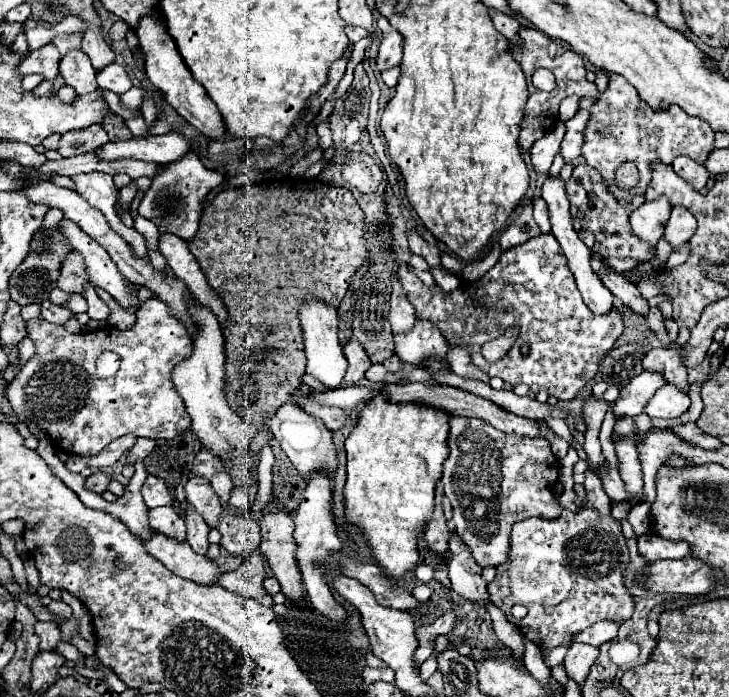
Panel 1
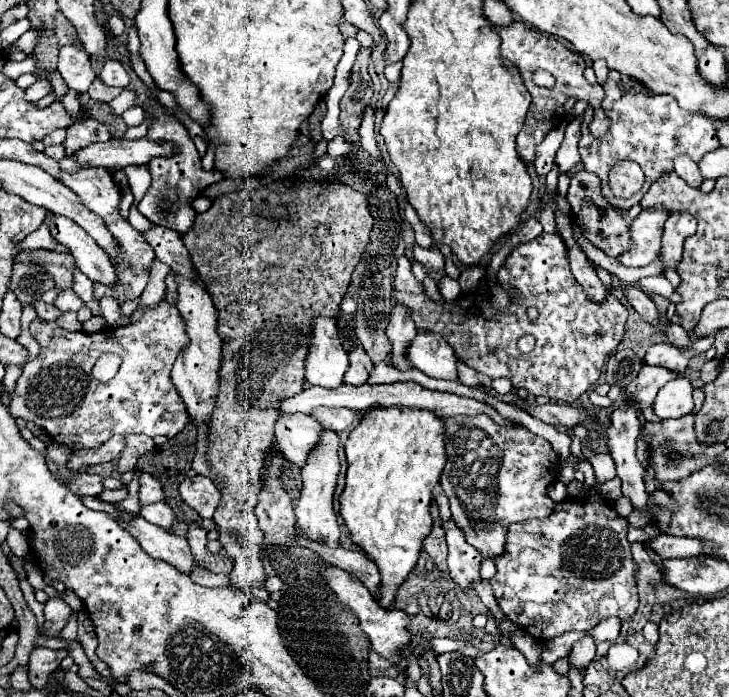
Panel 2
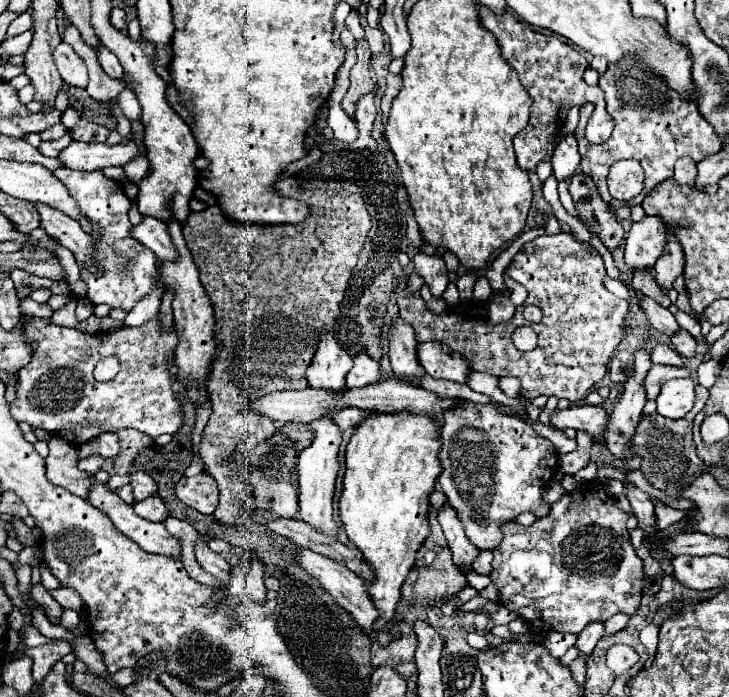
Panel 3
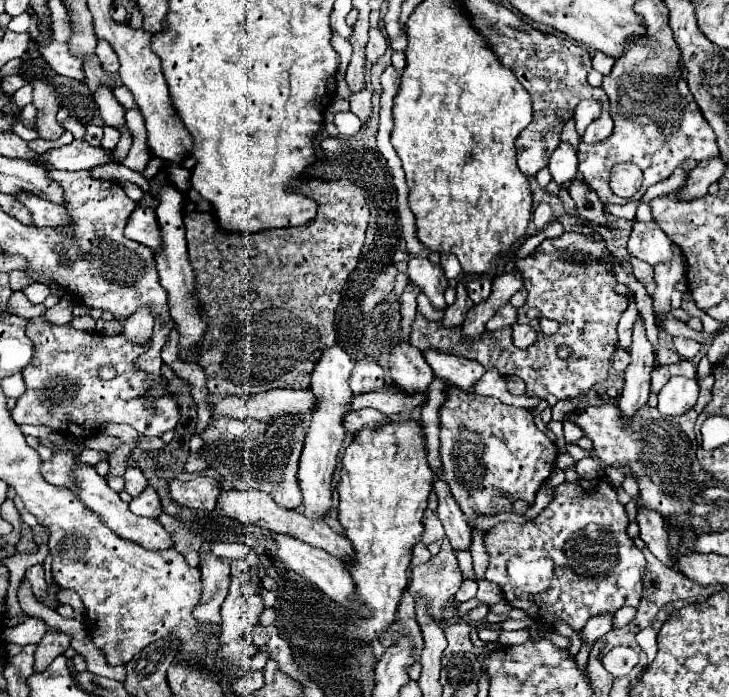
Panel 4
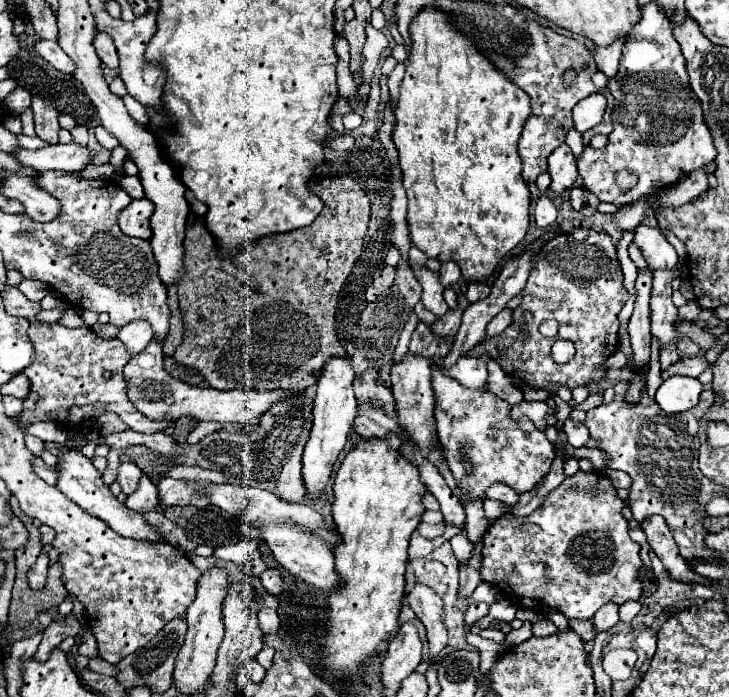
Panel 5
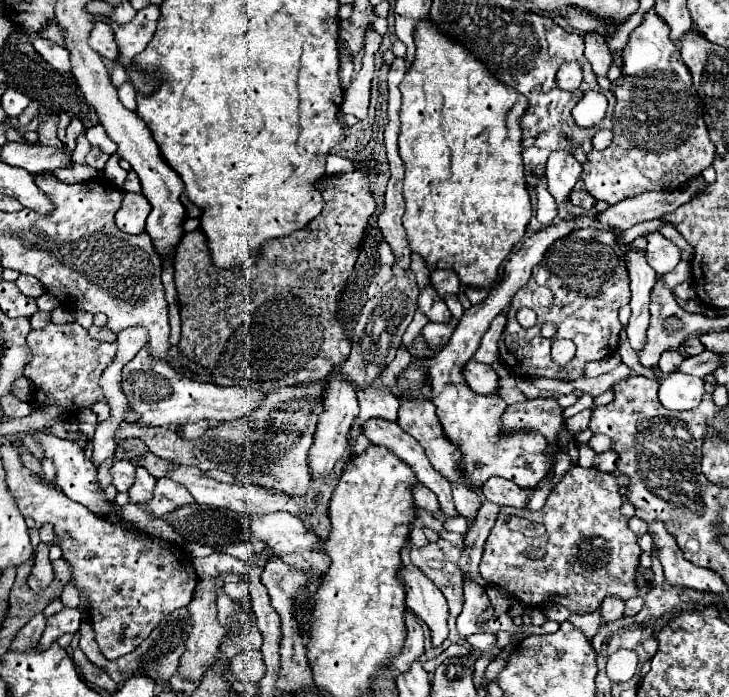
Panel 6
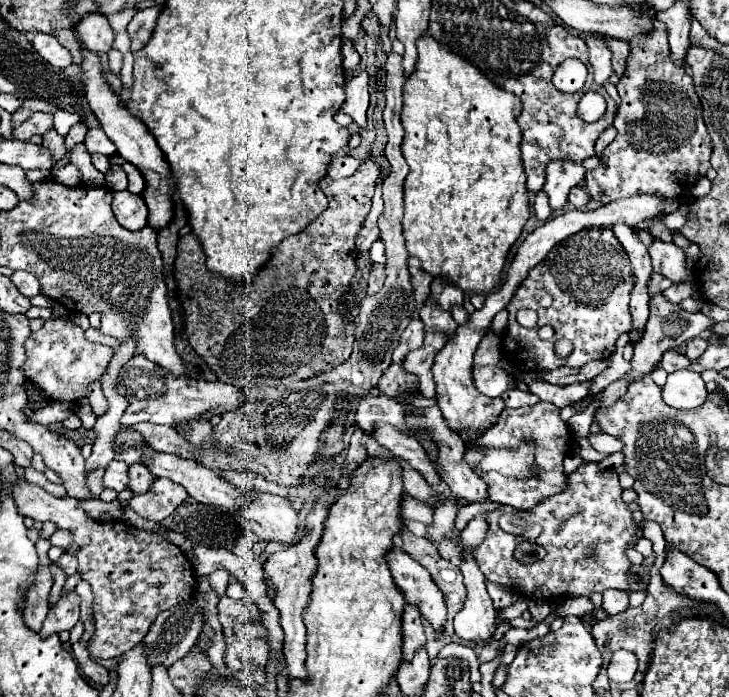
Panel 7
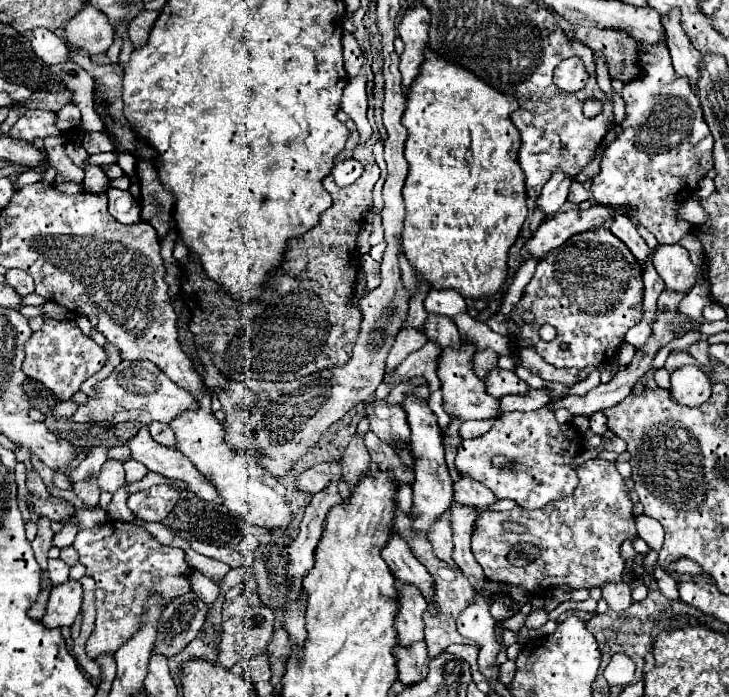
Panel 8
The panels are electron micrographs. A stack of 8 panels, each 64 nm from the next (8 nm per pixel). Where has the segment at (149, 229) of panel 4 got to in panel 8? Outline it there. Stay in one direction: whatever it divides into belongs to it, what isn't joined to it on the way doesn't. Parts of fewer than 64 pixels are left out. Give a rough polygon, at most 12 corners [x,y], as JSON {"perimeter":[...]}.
{"perimeter":[[110,186],[108,210],[122,224],[140,222],[130,192]]}

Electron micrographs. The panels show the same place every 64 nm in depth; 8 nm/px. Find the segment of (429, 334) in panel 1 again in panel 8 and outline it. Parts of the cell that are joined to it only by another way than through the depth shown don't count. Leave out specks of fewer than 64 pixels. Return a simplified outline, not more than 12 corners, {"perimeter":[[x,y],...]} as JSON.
{"perimeter":[[494,368],[486,392],[522,396],[530,386],[512,370]]}

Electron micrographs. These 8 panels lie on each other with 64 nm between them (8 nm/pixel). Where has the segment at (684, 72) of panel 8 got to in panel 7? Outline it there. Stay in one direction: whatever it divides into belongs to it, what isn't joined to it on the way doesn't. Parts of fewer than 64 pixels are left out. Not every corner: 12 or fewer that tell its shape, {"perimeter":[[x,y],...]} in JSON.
{"perimeter":[[676,2],[656,20],[668,28],[672,62],[688,68],[688,8]]}

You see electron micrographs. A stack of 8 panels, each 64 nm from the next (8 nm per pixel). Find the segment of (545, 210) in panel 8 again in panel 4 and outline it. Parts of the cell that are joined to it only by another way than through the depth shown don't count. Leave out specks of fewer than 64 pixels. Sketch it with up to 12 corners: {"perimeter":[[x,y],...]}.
{"perimeter":[[562,142],[550,156],[548,170],[558,188],[578,174],[576,150]]}

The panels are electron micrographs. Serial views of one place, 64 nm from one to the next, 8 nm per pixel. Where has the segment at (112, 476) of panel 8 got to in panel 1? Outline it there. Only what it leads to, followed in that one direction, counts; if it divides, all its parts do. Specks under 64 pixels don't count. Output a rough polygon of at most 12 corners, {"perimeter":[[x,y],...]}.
{"perimeter":[[148,474],[142,496],[148,508],[172,502],[162,478]]}

